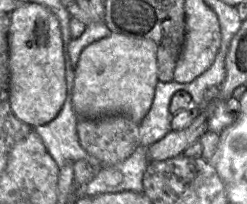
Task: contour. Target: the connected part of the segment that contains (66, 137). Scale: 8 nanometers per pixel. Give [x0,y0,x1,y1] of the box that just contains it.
[33,38,101,173]

